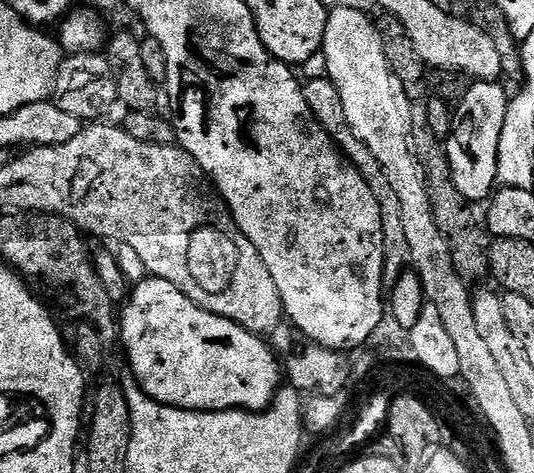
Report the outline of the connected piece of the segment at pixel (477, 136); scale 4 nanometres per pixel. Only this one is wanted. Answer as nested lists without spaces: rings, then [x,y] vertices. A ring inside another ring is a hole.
[[[480,80],[471,83],[468,94],[456,106],[452,123],[445,137],[446,153],[460,194],[471,202],[489,201],[498,184],[498,161],[502,150],[504,118],[511,97],[501,88],[501,83]]]

